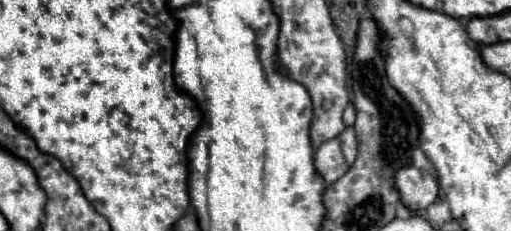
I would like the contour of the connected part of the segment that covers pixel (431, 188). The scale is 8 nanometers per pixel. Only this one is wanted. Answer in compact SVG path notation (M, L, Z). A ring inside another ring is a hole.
M414 166L396 172L396 190L400 192L402 204L412 212L426 210L438 198L436 178Z

